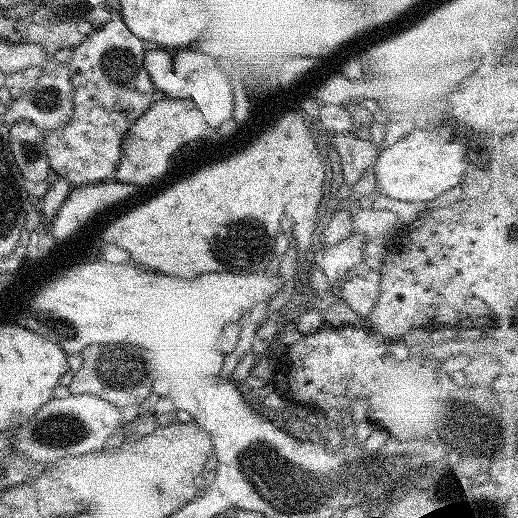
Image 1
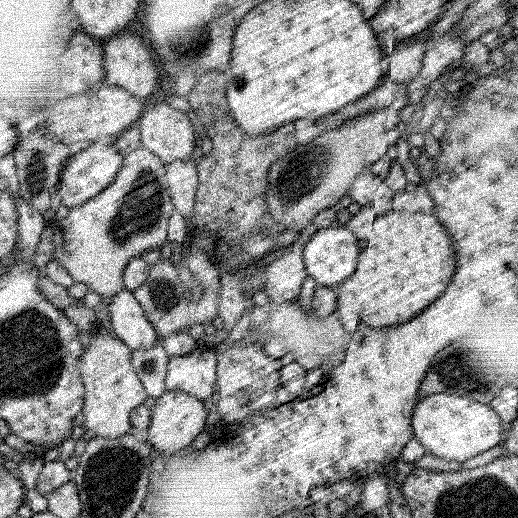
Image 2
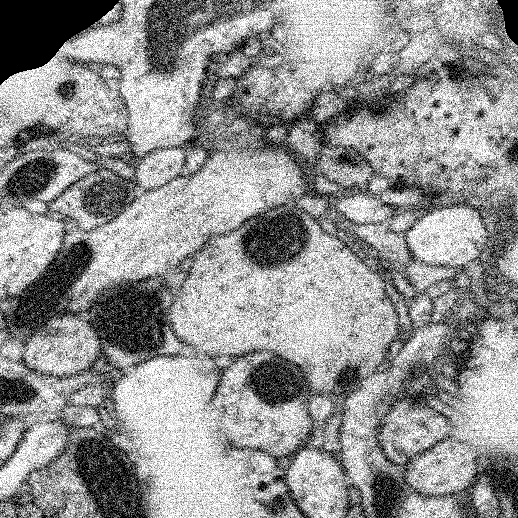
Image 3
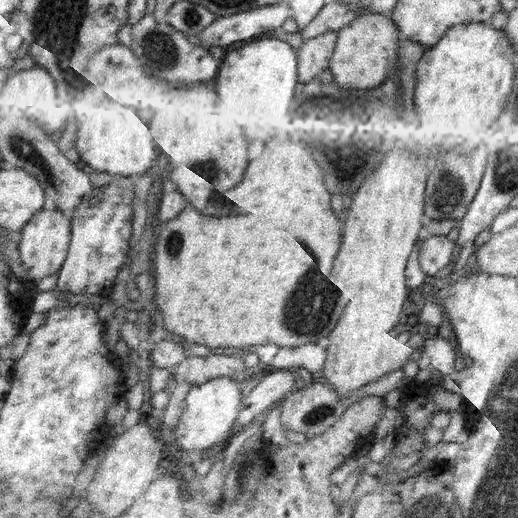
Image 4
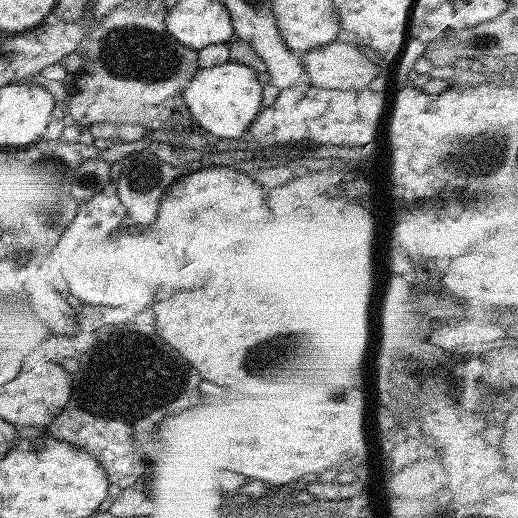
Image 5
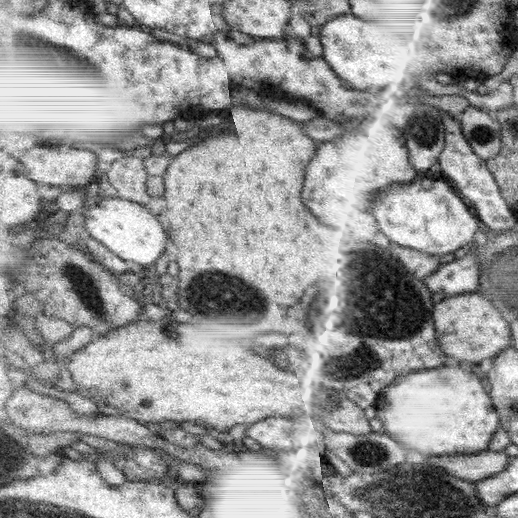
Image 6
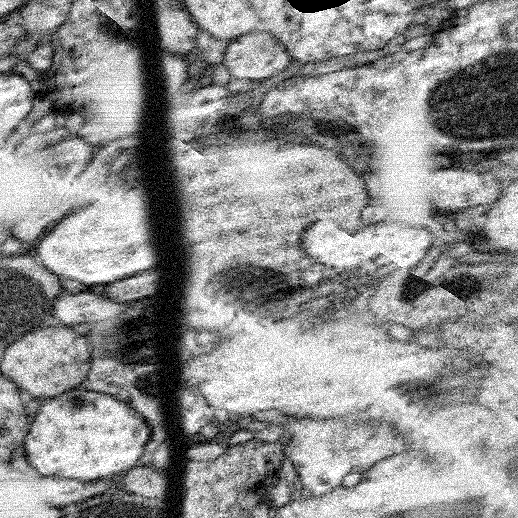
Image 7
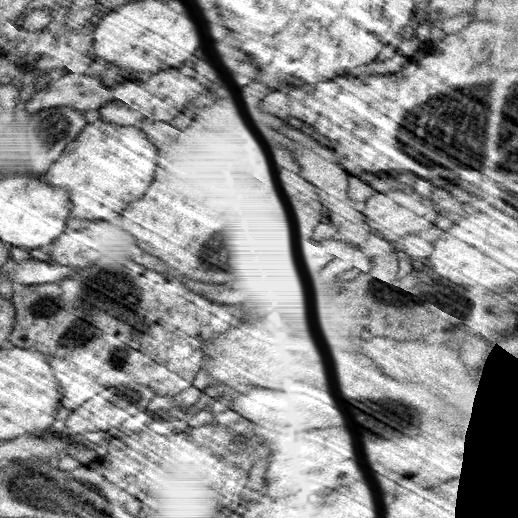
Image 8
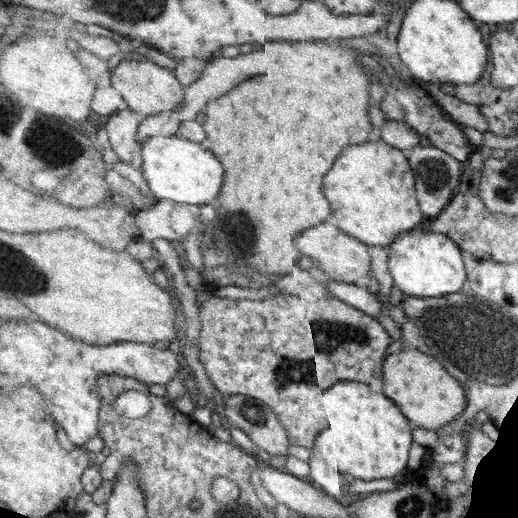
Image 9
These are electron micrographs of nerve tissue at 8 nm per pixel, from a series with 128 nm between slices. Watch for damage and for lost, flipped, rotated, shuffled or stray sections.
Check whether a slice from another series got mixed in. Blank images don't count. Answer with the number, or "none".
2

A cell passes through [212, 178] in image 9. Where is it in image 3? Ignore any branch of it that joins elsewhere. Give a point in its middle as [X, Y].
[449, 237]

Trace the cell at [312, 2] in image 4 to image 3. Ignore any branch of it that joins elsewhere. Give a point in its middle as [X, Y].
[40, 444]

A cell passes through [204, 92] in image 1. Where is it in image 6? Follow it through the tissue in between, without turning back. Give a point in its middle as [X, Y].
[367, 56]

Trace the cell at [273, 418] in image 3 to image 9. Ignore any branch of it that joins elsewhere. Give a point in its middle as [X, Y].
[372, 188]

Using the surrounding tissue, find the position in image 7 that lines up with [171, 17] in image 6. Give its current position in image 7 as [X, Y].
[360, 35]

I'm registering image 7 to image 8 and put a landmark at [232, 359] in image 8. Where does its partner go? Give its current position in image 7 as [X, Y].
[247, 383]

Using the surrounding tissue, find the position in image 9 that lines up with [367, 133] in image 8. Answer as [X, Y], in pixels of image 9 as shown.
[198, 25]

